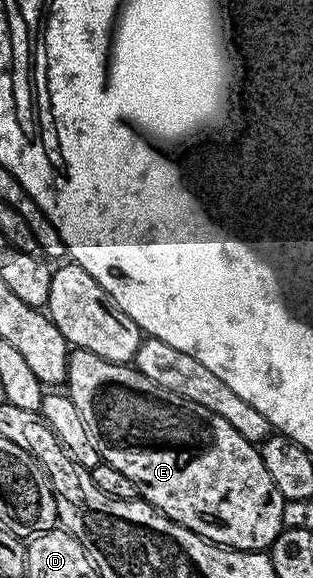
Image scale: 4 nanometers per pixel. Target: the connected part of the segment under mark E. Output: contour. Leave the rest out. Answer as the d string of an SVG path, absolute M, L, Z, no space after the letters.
M72 349L67 355L67 380L65 383L65 392L77 404L77 412L81 412L81 420L85 420L85 428L89 428L89 436L97 448L102 461L113 464L113 468L133 480L139 489L139 498L149 503L165 515L166 518L172 518L177 524L189 528L195 534L206 538L209 542L214 542L220 546L225 546L233 550L258 550L266 551L277 540L277 536L285 529L283 522L283 506L285 500L281 492L277 492L277 484L273 484L273 476L265 468L265 464L259 455L259 446L254 442L245 440L229 420L217 416L217 412L209 412L209 408L201 408L201 404L193 404L193 400L185 400L149 380L140 370L136 370L134 365L124 364L122 362L110 362L101 360L101 356L93 356L93 352Z

